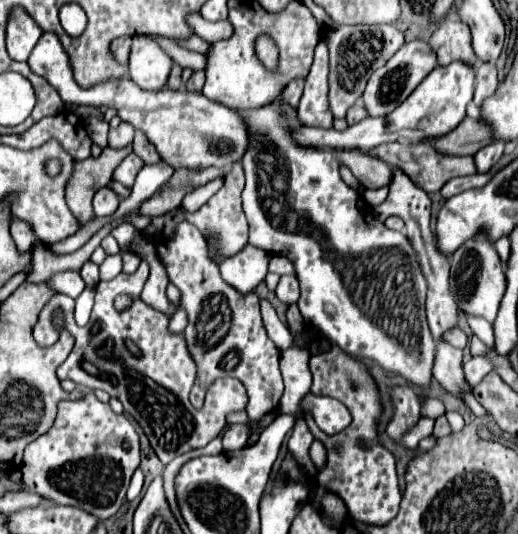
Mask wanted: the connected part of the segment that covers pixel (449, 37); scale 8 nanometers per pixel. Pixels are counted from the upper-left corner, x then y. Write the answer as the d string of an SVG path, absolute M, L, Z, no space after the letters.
M445 18L429 38L429 46L437 54L437 62L441 66L447 66L455 60L475 64L475 54L471 48L471 32L467 24L461 24L461 20Z

